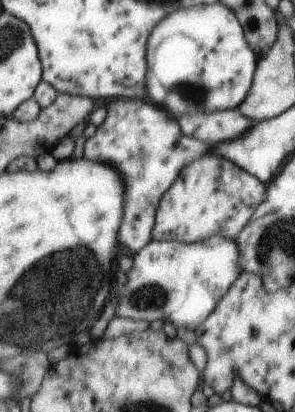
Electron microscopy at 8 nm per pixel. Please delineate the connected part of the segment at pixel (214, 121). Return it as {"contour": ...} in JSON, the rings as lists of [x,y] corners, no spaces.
{"contour":[[[239,108],[204,114],[184,115],[177,119],[180,130],[189,137],[205,143],[233,141],[253,129],[255,120],[249,119]]]}

